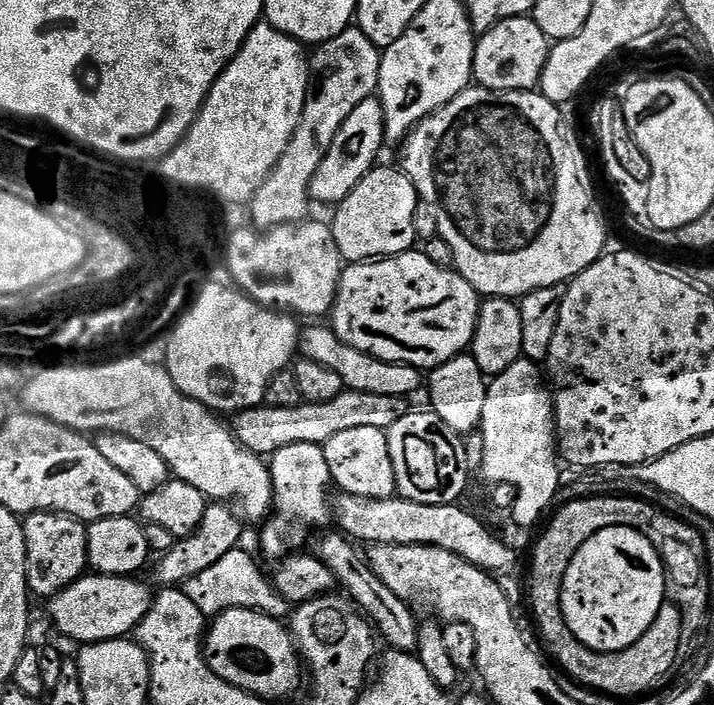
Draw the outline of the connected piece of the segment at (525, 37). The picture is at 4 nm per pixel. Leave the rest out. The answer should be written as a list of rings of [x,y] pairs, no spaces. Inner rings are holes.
[[[532,17],[503,20],[477,39],[473,79],[479,87],[495,92],[533,91],[540,83],[550,52],[548,37]]]

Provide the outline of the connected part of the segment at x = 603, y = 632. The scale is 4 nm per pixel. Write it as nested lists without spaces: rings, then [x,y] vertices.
[[[626,526],[603,528],[590,542],[574,554],[574,562],[570,562],[570,570],[566,570],[566,578],[562,586],[562,610],[570,630],[588,648],[596,652],[624,652],[658,618],[658,610],[666,603],[666,573],[664,563],[660,561],[658,550],[638,530]]]

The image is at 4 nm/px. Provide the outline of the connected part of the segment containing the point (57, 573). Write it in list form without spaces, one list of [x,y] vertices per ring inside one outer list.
[[[35,512],[23,517],[24,537],[26,538],[26,578],[28,591],[33,597],[51,598],[58,595],[66,586],[70,586],[89,571],[88,529],[83,520],[75,520],[61,512]]]

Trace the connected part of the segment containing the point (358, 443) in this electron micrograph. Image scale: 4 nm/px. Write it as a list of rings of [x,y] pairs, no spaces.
[[[358,426],[358,430],[334,434],[334,438],[327,440],[322,447],[326,454],[326,466],[330,466],[332,483],[341,493],[376,500],[390,499],[397,495],[387,431],[374,430],[374,426]]]

